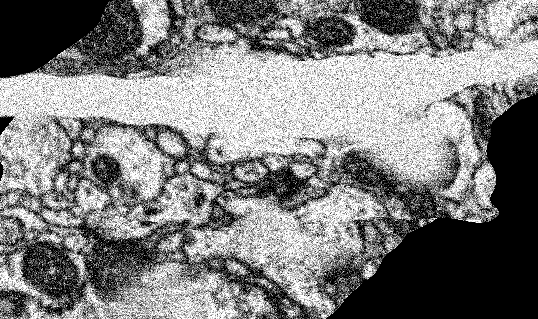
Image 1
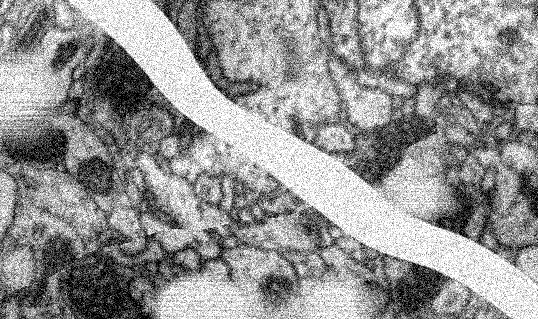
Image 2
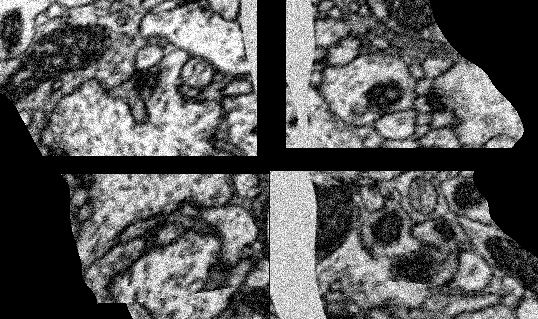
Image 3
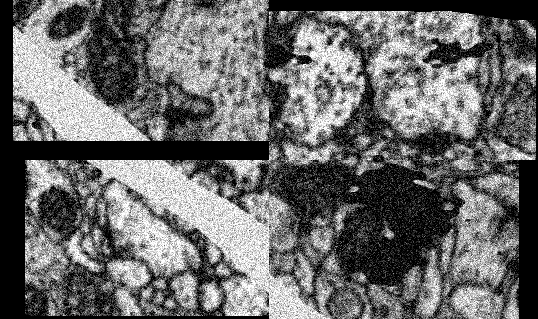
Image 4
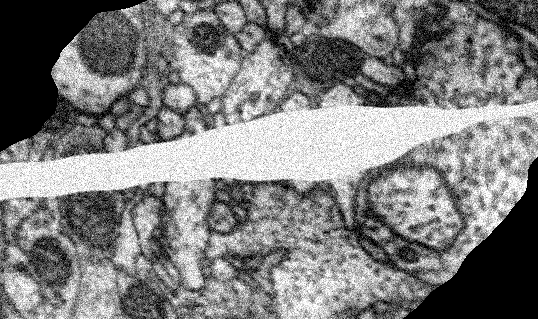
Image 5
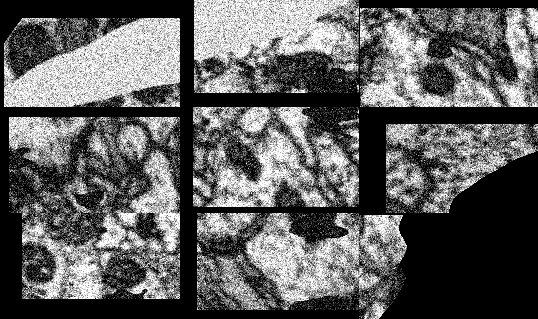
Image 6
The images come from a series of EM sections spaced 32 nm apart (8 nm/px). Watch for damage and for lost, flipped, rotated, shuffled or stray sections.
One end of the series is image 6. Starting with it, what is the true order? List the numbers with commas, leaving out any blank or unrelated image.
6, 2, 5, 3, 4, 1

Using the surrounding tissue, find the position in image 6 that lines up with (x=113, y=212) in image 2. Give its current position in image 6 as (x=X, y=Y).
(x=107, y=249)

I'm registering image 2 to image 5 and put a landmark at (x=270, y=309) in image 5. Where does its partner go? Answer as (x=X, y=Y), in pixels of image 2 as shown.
(x=201, y=46)

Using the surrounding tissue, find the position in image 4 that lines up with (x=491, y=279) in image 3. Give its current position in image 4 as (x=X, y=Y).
(x=439, y=313)

